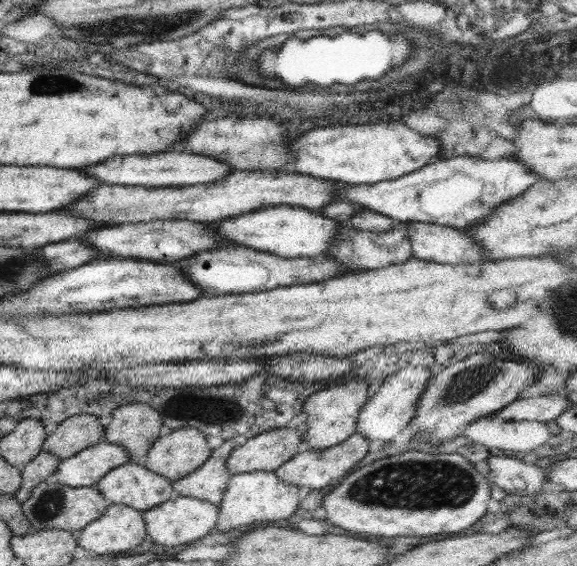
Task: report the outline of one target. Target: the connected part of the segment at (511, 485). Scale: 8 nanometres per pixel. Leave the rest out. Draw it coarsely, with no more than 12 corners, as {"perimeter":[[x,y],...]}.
{"perimeter":[[490,455],[486,479],[522,495],[541,493],[547,474],[508,456]]}

